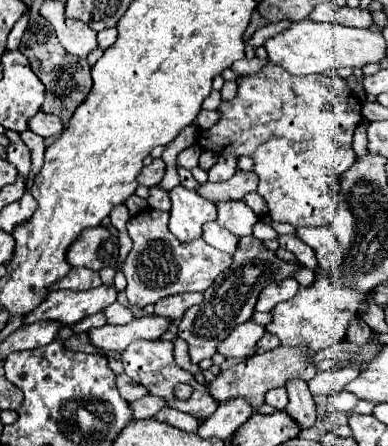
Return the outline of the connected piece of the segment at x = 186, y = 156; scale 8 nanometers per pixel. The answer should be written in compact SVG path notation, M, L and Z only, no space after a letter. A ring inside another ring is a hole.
M192 144L190 148L186 148L186 150L182 150L178 154L178 164L184 166L184 168L188 168L188 170L192 170L194 166L198 166L200 152L202 152L202 148L198 148L198 144Z

